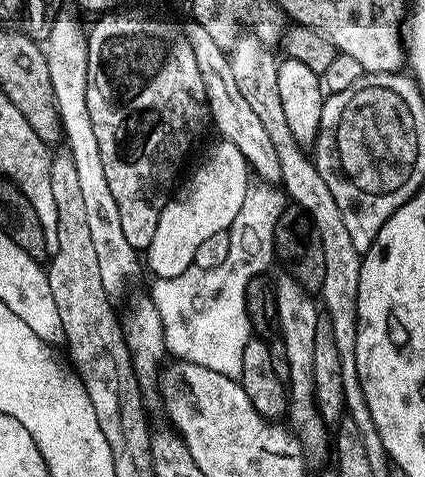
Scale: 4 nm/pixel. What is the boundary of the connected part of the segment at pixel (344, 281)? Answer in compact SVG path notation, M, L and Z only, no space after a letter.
M245 31L242 34L242 37L234 39L233 49L228 50L231 72L235 75L235 83L243 99L247 99L271 138L275 156L279 158L281 181L287 190L288 200L309 216L319 231L319 243L323 247L323 283L319 301L324 316L331 323L331 335L335 335L335 348L339 351L339 367L343 367L345 413L355 419L355 427L359 427L363 444L373 449L373 445L377 445L379 431L375 431L375 419L371 419L371 407L367 407L367 395L363 395L355 363L355 343L359 335L359 271L363 255L355 251L355 246L351 244L351 235L343 224L343 214L331 196L323 175L319 175L312 156L298 143L295 135L291 135L291 127L287 127L287 115L279 99L279 61L273 58L274 50L264 45L253 33Z

